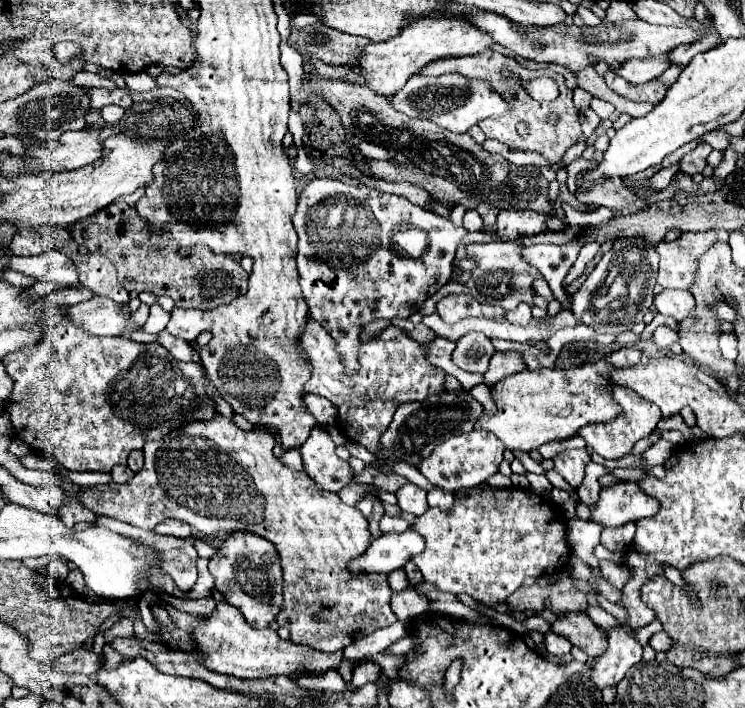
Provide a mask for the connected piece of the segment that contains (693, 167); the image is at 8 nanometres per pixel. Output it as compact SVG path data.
M701 143L697 145L691 153L687 153L681 161L679 161L679 171L681 173L687 173L687 175L695 175L695 173L701 173L705 169L705 161L707 161L707 155L713 151L711 145L707 143Z

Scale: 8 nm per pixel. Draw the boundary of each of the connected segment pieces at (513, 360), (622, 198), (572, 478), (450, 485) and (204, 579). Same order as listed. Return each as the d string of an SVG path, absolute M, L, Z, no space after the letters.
M495 351L493 357L491 357L491 367L489 371L485 373L485 383L497 383L513 373L521 373L525 369L525 361L523 361L523 355L519 351Z
M609 179L601 185L593 185L585 195L577 195L581 203L591 205L603 205L615 213L615 217L627 217L635 215L645 209L643 197L635 195L623 179Z
M567 449L553 459L553 471L557 471L573 489L577 489L585 477L585 465L591 461L587 449Z
M475 429L471 433L463 433L457 437L451 437L443 443L439 443L417 469L427 477L427 481L443 491L455 493L465 487L475 487L483 481L487 481L493 473L497 473L499 463L503 461L503 445L493 437L493 433L481 433L481 429Z
M199 558L197 560L198 579L193 588L187 593L190 599L200 599L211 595L215 587L214 578L207 568L209 560Z

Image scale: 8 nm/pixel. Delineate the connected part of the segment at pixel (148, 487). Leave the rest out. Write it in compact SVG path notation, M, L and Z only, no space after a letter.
M215 413L209 421L189 421L181 429L171 431L163 439L147 443L145 465L127 483L95 485L81 491L81 501L97 515L107 515L141 529L153 529L165 519L185 521L199 535L221 537L233 529L245 529L269 539L281 561L283 572L283 607L277 615L279 627L289 629L293 643L309 645L323 653L335 653L349 643L397 621L391 611L391 587L387 575L361 573L349 577L347 561L361 555L369 547L369 523L357 507L345 505L337 493L317 487L305 471L293 471L275 457L275 437L261 429L243 431L231 419Z

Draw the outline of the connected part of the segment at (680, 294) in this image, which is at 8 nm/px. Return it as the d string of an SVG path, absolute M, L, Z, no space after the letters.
M665 289L655 297L655 307L663 315L671 315L677 321L683 321L689 317L689 313L695 309L695 299L689 291L677 291L677 289Z

